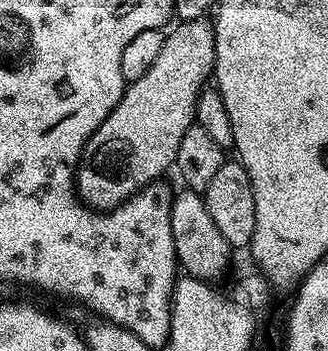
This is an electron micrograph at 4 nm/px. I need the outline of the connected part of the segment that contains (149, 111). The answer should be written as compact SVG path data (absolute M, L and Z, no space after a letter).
M206 17L179 22L172 34L168 33L161 44L161 52L149 72L141 80L130 83L124 89L121 100L105 116L105 120L93 132L93 136L83 146L83 157L75 172L75 188L83 205L92 210L110 212L122 202L129 200L138 190L162 179L163 173L174 167L177 148L185 132L195 122L195 105L199 93L208 85L215 72L215 28Z

